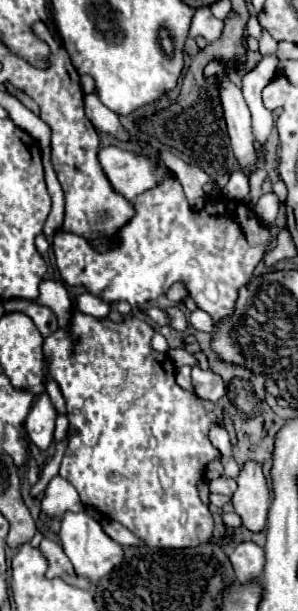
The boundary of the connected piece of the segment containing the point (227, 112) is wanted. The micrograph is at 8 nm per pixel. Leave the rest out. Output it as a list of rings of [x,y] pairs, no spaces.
[[[218,61],[206,65],[204,75],[220,75],[220,99],[224,107],[224,119],[232,141],[234,157],[242,171],[252,173],[258,167],[258,155],[254,147],[254,135],[250,129],[250,111],[242,97],[242,91],[224,75],[224,67]]]

